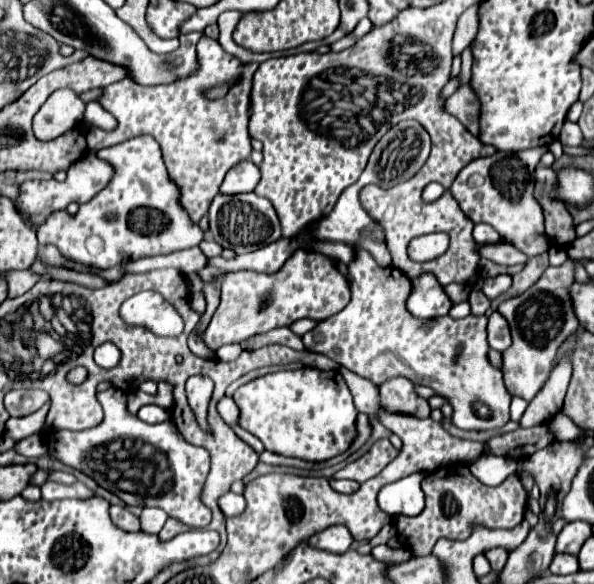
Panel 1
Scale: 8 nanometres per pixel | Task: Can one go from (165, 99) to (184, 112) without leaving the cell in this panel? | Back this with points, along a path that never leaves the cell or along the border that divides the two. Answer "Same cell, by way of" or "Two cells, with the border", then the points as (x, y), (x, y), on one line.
Same cell, by way of (170, 112)

